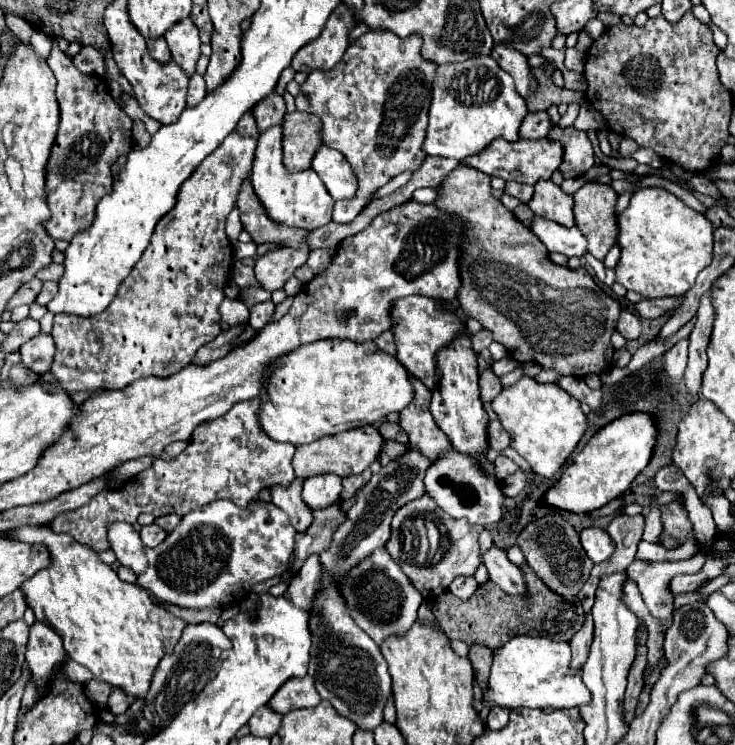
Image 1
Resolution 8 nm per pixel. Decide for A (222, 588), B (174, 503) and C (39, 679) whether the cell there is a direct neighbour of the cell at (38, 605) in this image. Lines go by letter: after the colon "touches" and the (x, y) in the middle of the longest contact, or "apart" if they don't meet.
A: touches (148, 595)
B: touches (73, 538)
C: touches (55, 633)

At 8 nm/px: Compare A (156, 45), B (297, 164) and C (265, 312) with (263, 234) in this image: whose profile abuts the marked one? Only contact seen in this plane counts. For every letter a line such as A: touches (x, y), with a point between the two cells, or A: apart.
A: apart
B: apart
C: apart

